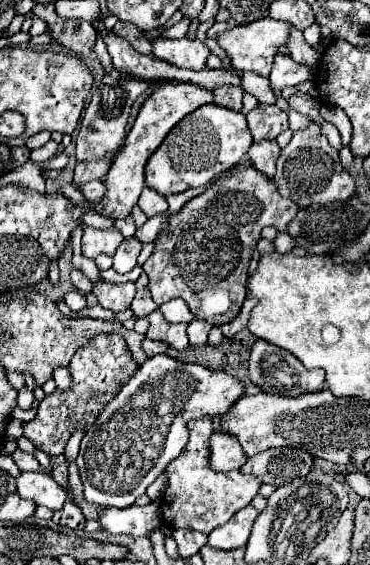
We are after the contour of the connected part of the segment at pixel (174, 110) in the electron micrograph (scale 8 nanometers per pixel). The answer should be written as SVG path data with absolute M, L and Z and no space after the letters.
M163 83L159 89L155 89L149 99L143 103L131 131L125 137L123 147L117 151L103 183L105 183L105 199L101 199L101 215L111 219L129 217L131 209L137 205L137 199L141 195L141 189L145 187L143 181L143 167L147 159L155 153L155 149L163 143L165 135L179 123L185 115L199 109L201 105L207 105L213 101L213 93L207 89L201 89L193 83Z

